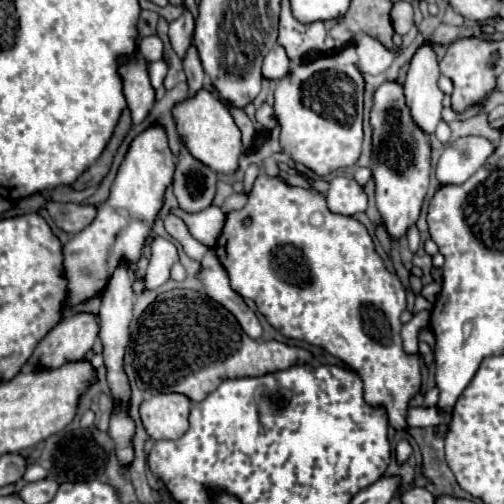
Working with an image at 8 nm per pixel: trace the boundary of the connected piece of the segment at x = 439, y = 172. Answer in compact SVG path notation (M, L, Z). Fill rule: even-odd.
M465 136L455 140L445 148L437 162L435 176L439 186L463 184L477 168L481 168L481 164L493 150L493 144L485 138Z

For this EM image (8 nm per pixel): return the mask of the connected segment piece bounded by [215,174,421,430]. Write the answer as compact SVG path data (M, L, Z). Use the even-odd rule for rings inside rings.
M259 174L247 204L237 212L227 214L215 252L229 272L233 290L243 298L251 298L275 330L279 330L285 338L321 346L329 354L343 360L363 378L365 400L373 406L385 406L389 424L395 430L407 428L407 402L421 388L421 358L403 352L399 316L405 310L405 288L395 274L387 272L383 260L375 252L369 232L361 222L329 212L323 194L293 188L279 178ZM315 216L321 220L315 222Z

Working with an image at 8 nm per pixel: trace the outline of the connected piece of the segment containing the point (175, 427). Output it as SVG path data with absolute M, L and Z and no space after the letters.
M157 394L149 400L145 400L141 404L139 412L141 412L141 420L143 420L145 430L153 440L177 440L189 428L189 422L187 422L189 408L191 408L191 400L183 394Z

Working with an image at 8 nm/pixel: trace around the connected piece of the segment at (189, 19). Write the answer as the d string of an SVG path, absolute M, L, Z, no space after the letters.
M183 4L183 14L181 18L177 18L175 22L169 24L169 38L171 38L171 46L173 50L183 58L185 52L189 50L191 44L191 34L193 34L193 16L191 12L185 8Z

